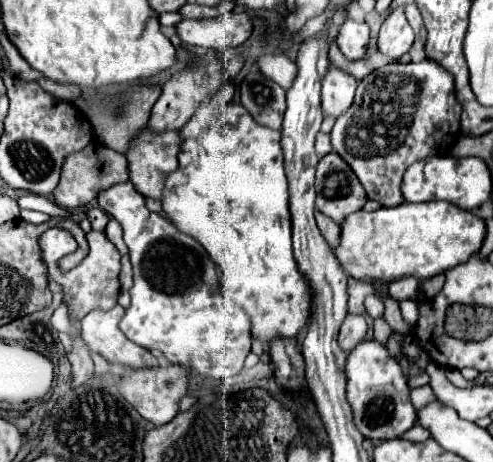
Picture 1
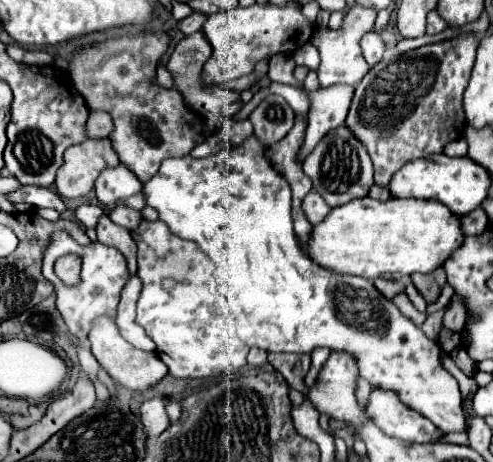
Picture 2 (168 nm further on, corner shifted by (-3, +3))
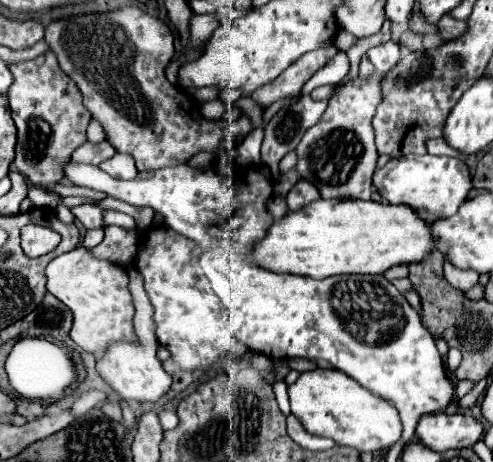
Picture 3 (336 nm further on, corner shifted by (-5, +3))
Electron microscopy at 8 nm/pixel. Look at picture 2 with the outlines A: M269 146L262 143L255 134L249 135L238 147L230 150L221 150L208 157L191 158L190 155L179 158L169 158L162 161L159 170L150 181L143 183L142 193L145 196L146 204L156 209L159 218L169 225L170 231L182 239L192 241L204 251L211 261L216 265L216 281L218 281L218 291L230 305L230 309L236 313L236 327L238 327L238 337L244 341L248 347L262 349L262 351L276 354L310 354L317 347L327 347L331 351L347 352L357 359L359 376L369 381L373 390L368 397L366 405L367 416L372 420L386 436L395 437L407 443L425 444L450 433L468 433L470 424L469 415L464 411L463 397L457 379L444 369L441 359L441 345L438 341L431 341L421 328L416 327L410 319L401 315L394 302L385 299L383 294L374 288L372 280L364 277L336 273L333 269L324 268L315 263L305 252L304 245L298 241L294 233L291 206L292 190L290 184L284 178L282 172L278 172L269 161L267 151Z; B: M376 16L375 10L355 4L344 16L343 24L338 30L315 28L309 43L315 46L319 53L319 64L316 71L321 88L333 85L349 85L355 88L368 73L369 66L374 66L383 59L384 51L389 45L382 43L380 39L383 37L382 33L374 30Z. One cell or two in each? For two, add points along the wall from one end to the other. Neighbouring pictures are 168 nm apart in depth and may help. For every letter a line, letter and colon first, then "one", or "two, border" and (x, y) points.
A: two, border (372, 388), (381, 387), (392, 390), (407, 406), (420, 412), (443, 434)
B: two, border (373, 29), (368, 30), (358, 41), (363, 59), (368, 66)

